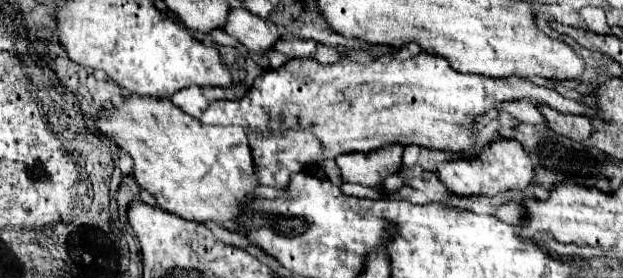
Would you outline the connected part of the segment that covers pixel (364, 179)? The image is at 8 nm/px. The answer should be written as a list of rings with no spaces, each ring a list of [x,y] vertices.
[[[391,145],[389,149],[377,149],[377,153],[353,153],[337,157],[337,165],[347,183],[359,183],[375,187],[393,175],[401,167],[403,145]]]

